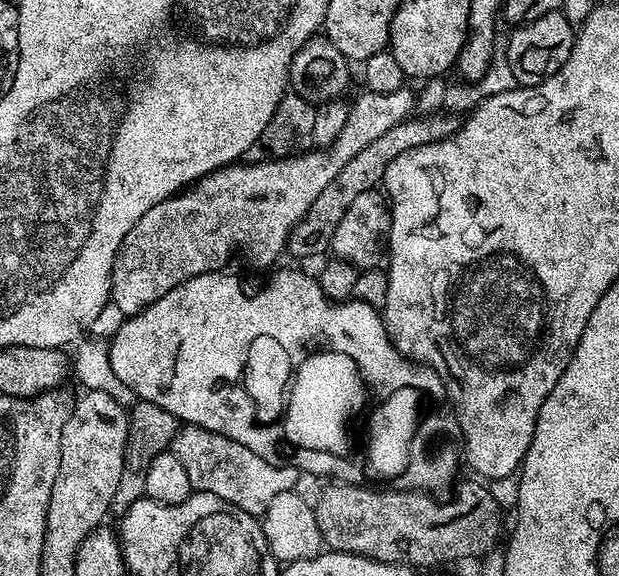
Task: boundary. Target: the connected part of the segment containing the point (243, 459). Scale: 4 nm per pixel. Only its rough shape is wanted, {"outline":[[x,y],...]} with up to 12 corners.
{"outline":[[187,424],[171,452],[196,493],[254,516],[292,491],[294,466]]}

